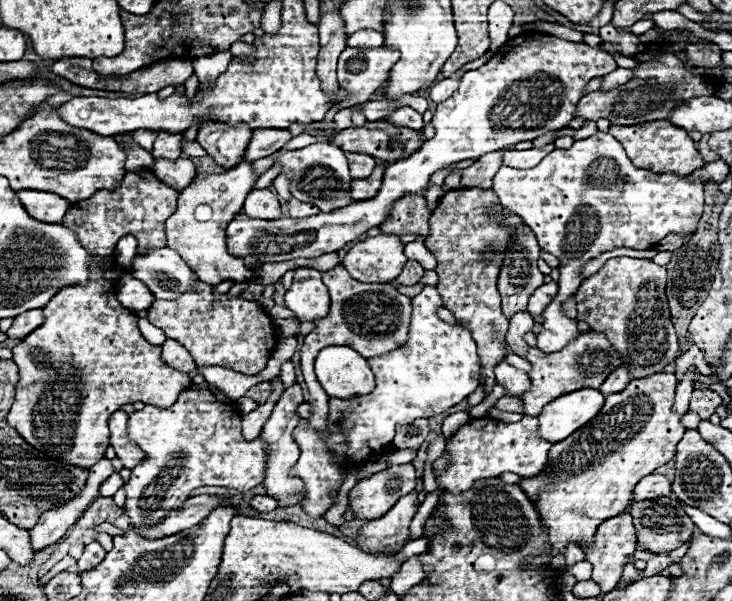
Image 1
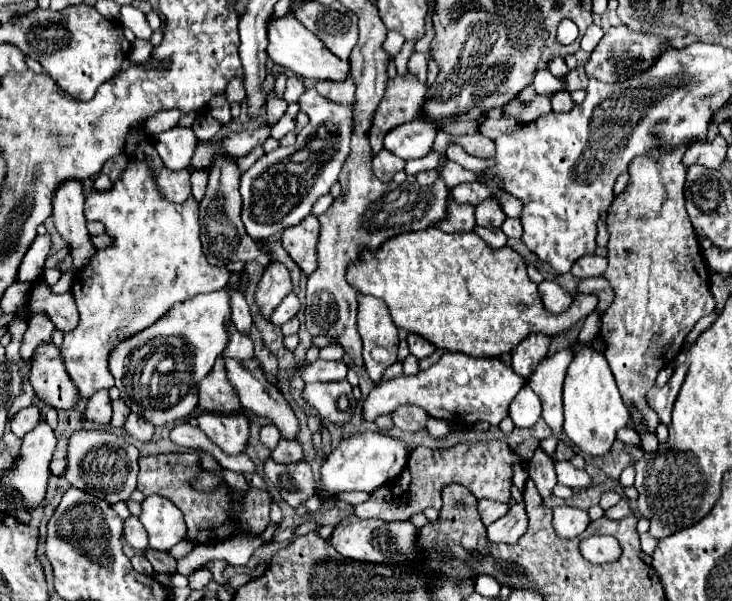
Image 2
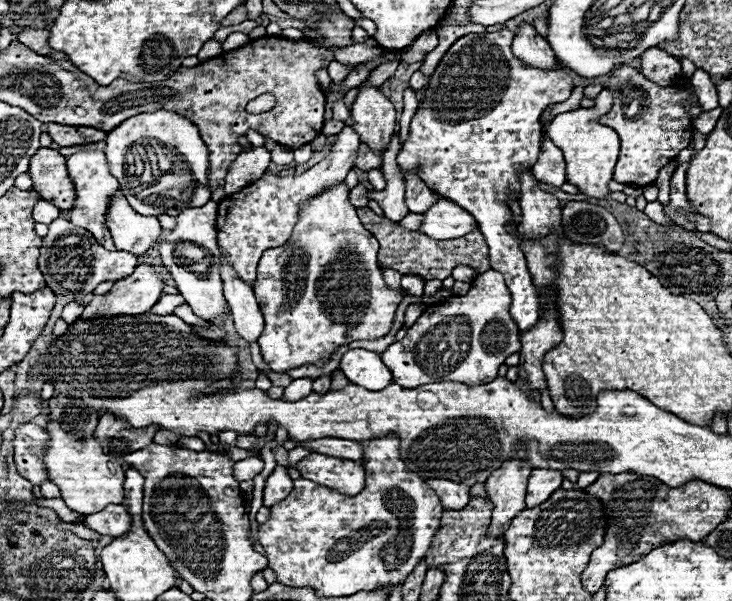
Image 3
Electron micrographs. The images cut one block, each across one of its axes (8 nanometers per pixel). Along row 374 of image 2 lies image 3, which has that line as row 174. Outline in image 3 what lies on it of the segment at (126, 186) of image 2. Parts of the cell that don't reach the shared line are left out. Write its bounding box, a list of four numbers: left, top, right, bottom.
[66,152,118,250]

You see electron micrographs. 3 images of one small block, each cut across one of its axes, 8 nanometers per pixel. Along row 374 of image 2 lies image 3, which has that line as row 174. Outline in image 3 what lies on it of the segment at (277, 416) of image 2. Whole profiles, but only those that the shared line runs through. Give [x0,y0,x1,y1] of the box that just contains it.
[226,148,270,194]

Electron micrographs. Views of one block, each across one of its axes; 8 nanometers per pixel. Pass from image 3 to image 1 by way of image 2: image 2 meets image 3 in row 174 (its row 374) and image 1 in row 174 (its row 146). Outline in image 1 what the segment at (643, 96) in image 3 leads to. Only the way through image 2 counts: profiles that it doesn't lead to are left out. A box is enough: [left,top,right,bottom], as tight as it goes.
[610,120,704,176]

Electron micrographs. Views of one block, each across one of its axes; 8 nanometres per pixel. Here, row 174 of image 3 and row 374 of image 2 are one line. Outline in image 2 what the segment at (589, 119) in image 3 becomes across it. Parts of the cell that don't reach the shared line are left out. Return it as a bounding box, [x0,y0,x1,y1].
[564,344,630,456]

